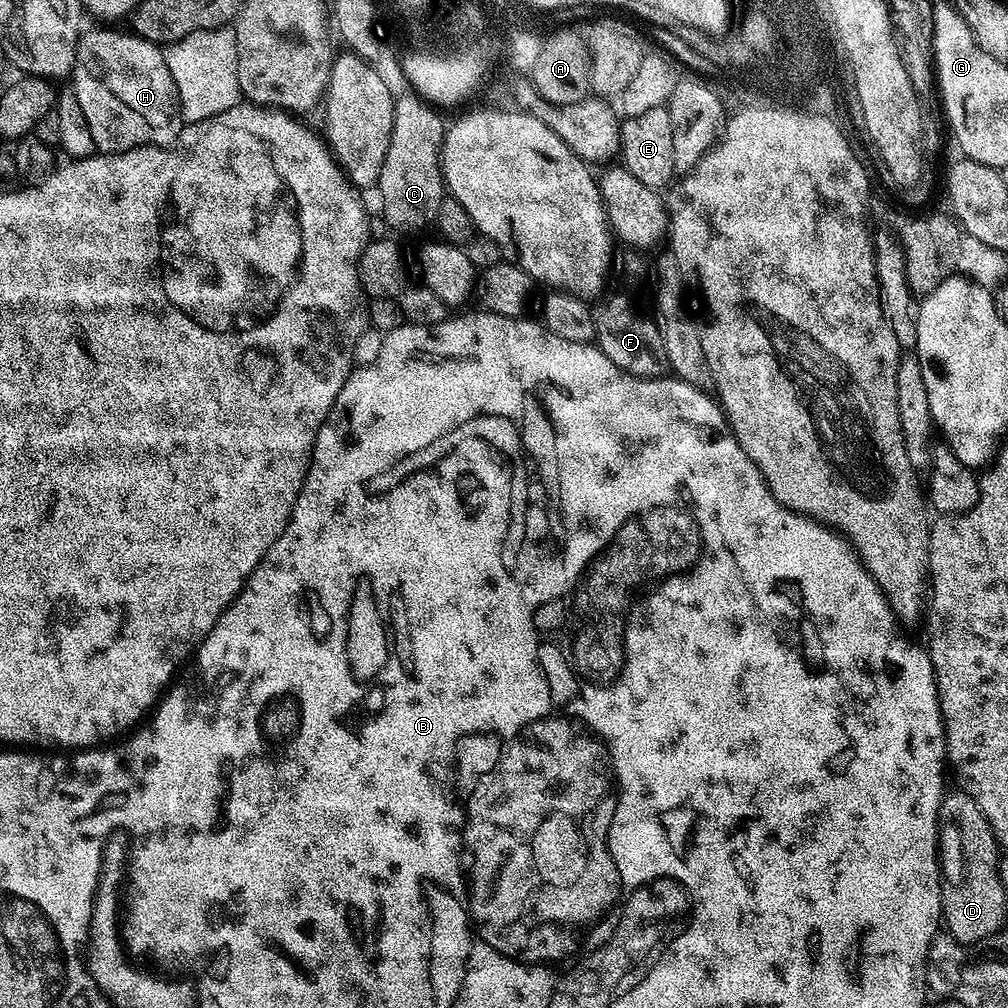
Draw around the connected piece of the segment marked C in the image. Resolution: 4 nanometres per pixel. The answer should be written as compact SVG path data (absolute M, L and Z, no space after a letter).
M411 95L396 96L390 146L382 162L378 185L380 200L384 203L384 220L400 232L420 232L427 224L429 227L435 221L438 206L446 195L444 172L440 169L446 120L419 95Z

